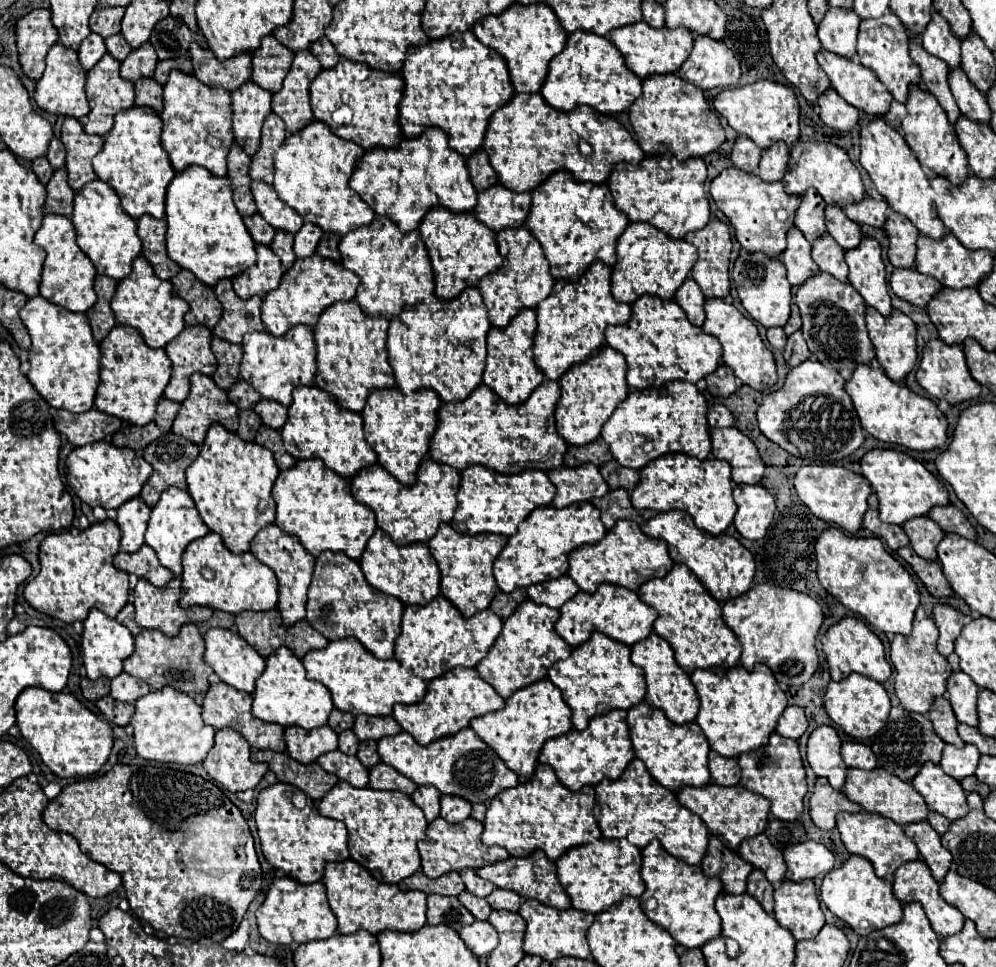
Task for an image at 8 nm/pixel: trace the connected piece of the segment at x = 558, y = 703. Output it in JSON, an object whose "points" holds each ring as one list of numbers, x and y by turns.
{"points":[[540,679,524,689,518,689,512,697,508,697,504,709,476,717,470,723,470,727,486,745,490,745,496,751,496,755,516,775,532,777,544,741,568,733,572,729,572,721,570,707,564,703,562,693,554,687,552,681]]}

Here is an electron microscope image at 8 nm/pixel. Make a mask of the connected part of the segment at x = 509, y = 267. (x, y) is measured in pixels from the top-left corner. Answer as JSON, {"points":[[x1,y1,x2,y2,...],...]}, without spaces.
{"points":[[526,227,502,229,496,233,496,239,502,255,502,267,482,277,478,283,478,289,484,297,484,305,488,307,492,325,502,329,510,323,510,319,518,313,518,309,524,309,524,307,534,309,538,301,546,299,550,295,550,289,554,287,554,277,550,275,550,265,548,265,548,259,544,257,542,245]]}

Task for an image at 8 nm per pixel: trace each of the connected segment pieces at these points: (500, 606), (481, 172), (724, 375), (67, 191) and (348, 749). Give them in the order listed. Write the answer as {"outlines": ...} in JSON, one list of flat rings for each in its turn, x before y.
{"outlines":[[[516,589,512,593,502,593,498,591,490,603,490,609,502,617,502,619,508,619,510,613,514,613,514,609,526,599,526,589]],[[478,149,476,153,472,153,466,159,466,167,468,167,470,179,472,179,472,183,474,183,474,187,478,191,480,189,488,189,490,185,498,183,498,177,496,177,492,165,488,163,488,153,484,149]],[[718,365,714,373,706,375,706,383,708,383,708,391,716,397,728,397,736,391,736,375,726,365]],[[66,167,54,171,54,175,50,177,46,189,48,189,48,197,46,197,44,211,46,213,58,213,58,215,72,217,74,191,68,185,68,171,66,171]],[[346,729,346,731,342,731,340,733,340,751,342,753,348,753,348,755,356,755,356,749,358,749,358,737,356,737,356,733,352,731,352,729]]]}

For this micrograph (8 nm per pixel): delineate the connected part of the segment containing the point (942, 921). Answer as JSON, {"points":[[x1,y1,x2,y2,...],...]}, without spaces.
{"points":[[920,859,902,865,902,869,894,873,894,895,902,903,920,901,932,929,940,939,958,933,964,925,964,915,942,899,938,881,932,877,928,865]]}

